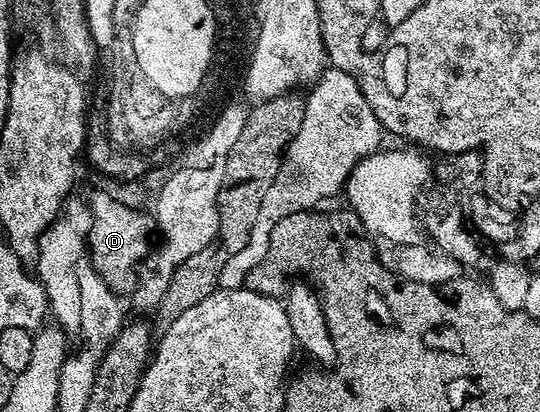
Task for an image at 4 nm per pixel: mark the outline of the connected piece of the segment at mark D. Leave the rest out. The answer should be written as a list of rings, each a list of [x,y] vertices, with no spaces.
[[[97,194],[94,198],[90,197],[88,199],[89,210],[93,214],[93,223],[91,224],[91,232],[89,233],[89,241],[87,243],[87,254],[88,257],[91,259],[91,264],[93,267],[96,268],[98,276],[105,281],[114,291],[117,293],[118,296],[129,296],[132,295],[133,289],[137,287],[137,279],[139,277],[139,267],[142,262],[145,261],[147,255],[150,253],[151,250],[151,242],[149,246],[149,226],[151,230],[151,218],[149,218],[145,214],[140,214],[137,210],[132,210],[131,207],[128,206],[125,202],[120,202],[117,198],[112,198],[109,194]]]

